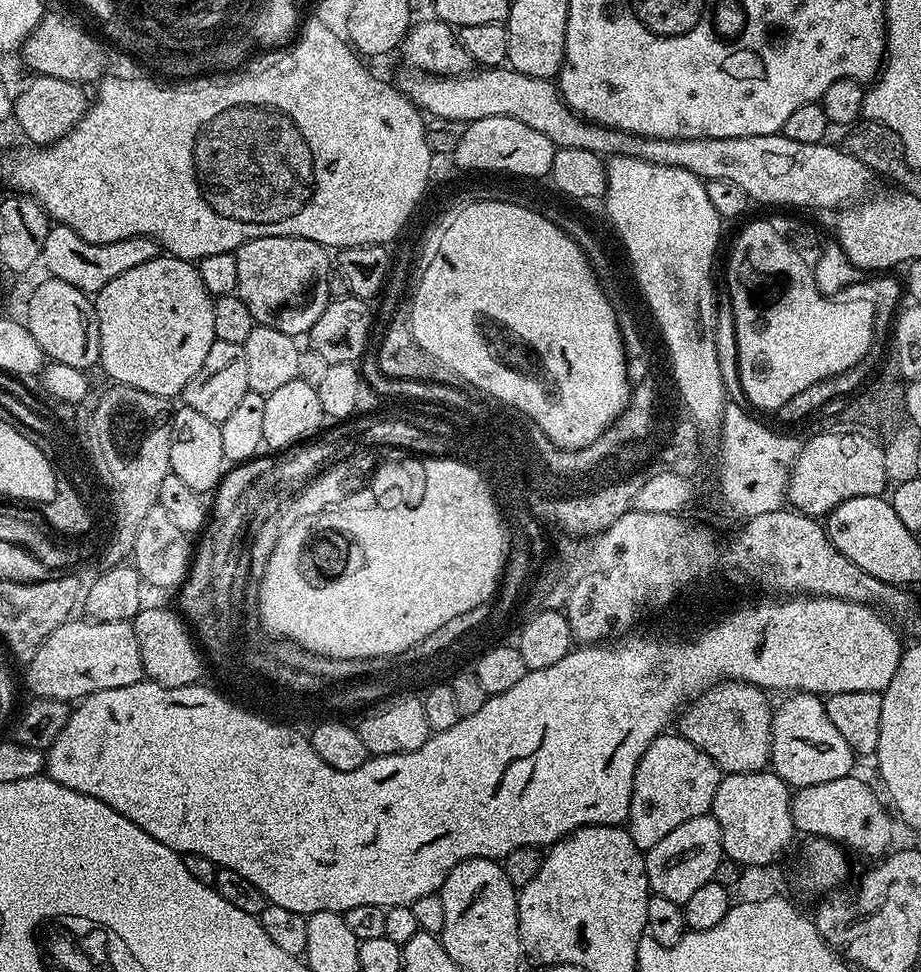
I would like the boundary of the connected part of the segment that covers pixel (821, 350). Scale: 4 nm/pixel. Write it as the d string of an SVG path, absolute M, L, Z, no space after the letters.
M770 219L756 220L753 224L748 224L740 232L740 237L736 240L736 245L732 248L732 257L728 260L728 294L726 300L732 304L733 326L736 331L737 342L737 370L740 371L741 386L745 392L745 398L749 405L756 408L765 408L770 414L775 413L784 403L790 401L796 394L806 390L808 386L813 386L822 379L831 376L838 376L840 372L847 372L853 368L862 357L868 353L875 334L875 310L870 300L864 304L847 304L843 300L840 304L824 296L816 288L815 280L808 280L808 272L804 272L804 265L786 247L786 243L781 243L778 238L778 230L775 223Z

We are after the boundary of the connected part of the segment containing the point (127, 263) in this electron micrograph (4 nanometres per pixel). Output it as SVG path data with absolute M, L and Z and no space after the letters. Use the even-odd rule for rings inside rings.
M53 223L46 234L46 242L42 246L42 268L53 280L70 282L78 290L95 294L106 286L106 282L114 282L118 274L126 274L126 270L134 270L134 266L142 266L142 262L150 262L158 254L158 245L155 240L146 236L132 236L128 240L119 240L109 244L95 244L86 242L70 226Z

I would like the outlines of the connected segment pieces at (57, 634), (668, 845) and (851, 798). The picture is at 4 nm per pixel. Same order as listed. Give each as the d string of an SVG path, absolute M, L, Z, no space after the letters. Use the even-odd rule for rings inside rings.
M68 620L45 638L44 645L27 661L26 668L28 688L33 697L65 702L79 702L84 697L102 690L134 686L141 683L146 676L136 629L123 620Z
M713 816L690 818L690 822L682 822L662 842L647 849L644 858L644 869L648 879L649 889L662 898L670 898L670 902L683 906L686 898L714 881L714 870L726 859L722 830Z
M843 776L834 778L834 782L818 782L818 786L795 789L791 793L792 827L797 833L805 832L808 838L832 840L845 849L853 848L864 856L880 858L893 847L893 817L885 801L880 801L875 790L866 781L859 780L858 776Z

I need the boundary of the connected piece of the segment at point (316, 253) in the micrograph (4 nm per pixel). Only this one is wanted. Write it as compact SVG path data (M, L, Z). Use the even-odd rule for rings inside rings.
M267 236L246 242L241 248L236 249L235 254L238 262L236 292L242 298L242 302L246 302L256 324L265 324L274 330L282 330L282 334L300 338L312 329L318 318L322 318L322 310L326 310L330 299L330 256L324 245L297 236Z

